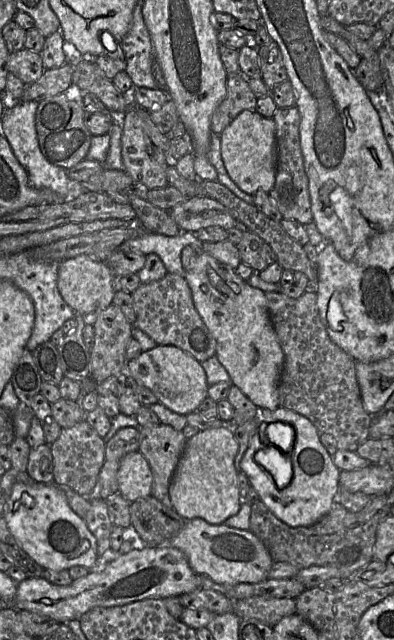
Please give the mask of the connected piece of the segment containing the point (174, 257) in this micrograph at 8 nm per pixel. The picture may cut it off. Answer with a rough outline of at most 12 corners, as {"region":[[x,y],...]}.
{"region":[[146,231],[119,249],[154,253],[167,273],[183,275],[183,249],[201,247],[193,232]]}

